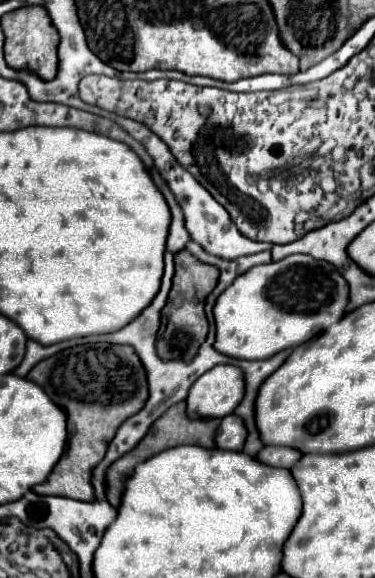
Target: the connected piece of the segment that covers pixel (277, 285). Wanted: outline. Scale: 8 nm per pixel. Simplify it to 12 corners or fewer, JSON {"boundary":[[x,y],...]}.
{"boundary":[[289,255],[217,299],[215,349],[265,359],[341,321],[349,285]]}

